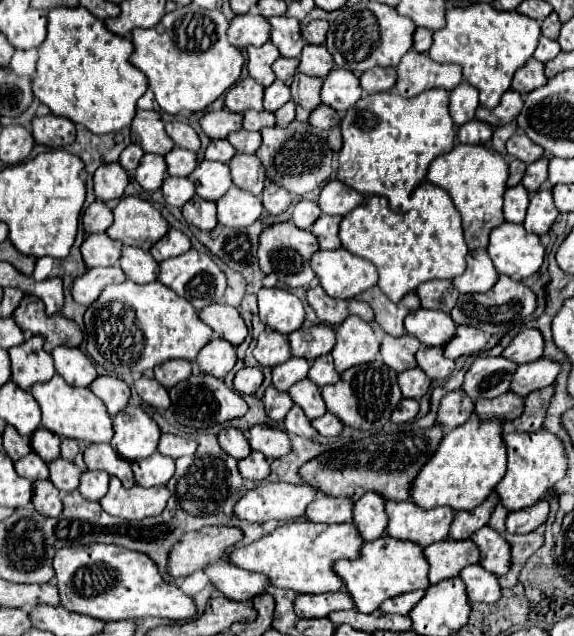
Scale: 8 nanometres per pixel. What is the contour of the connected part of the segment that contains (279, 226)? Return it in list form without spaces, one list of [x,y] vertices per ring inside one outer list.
[[[292,221],[274,223],[260,233],[258,263],[266,275],[276,273],[278,281],[282,281],[284,285],[288,285],[292,289],[294,287],[308,287],[310,281],[316,277],[310,267],[310,259],[312,259],[312,253],[316,253],[318,249],[320,249],[318,239],[316,239],[316,235],[312,235],[312,231],[298,229]]]

